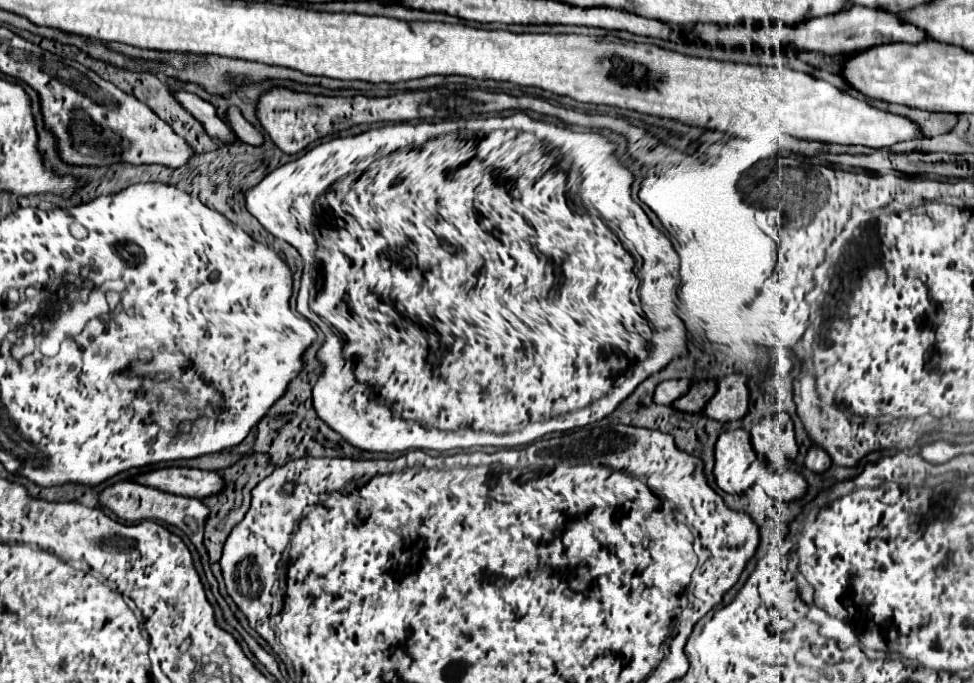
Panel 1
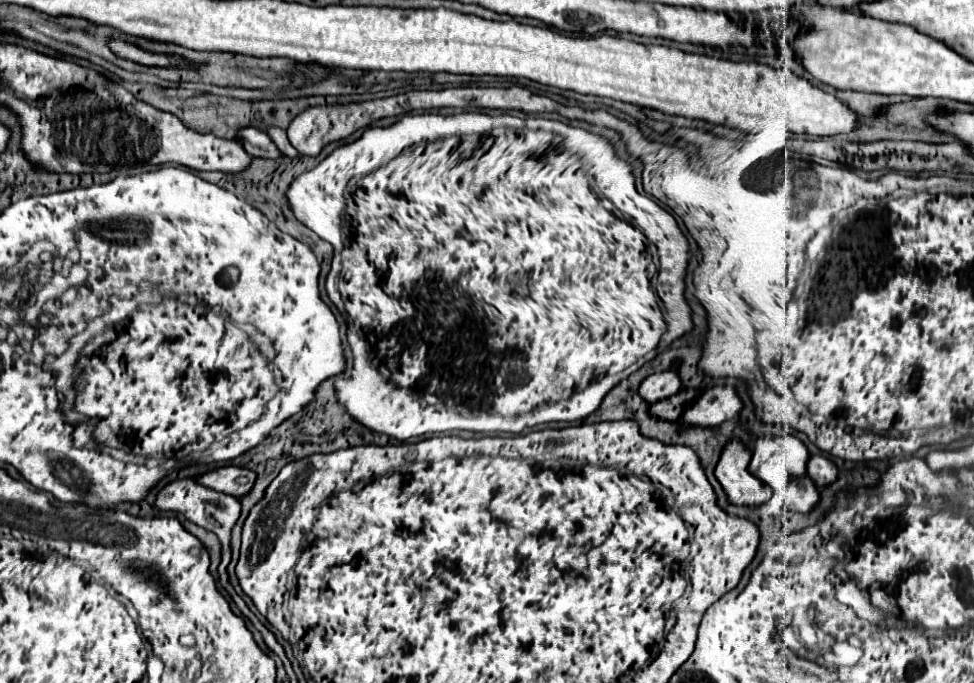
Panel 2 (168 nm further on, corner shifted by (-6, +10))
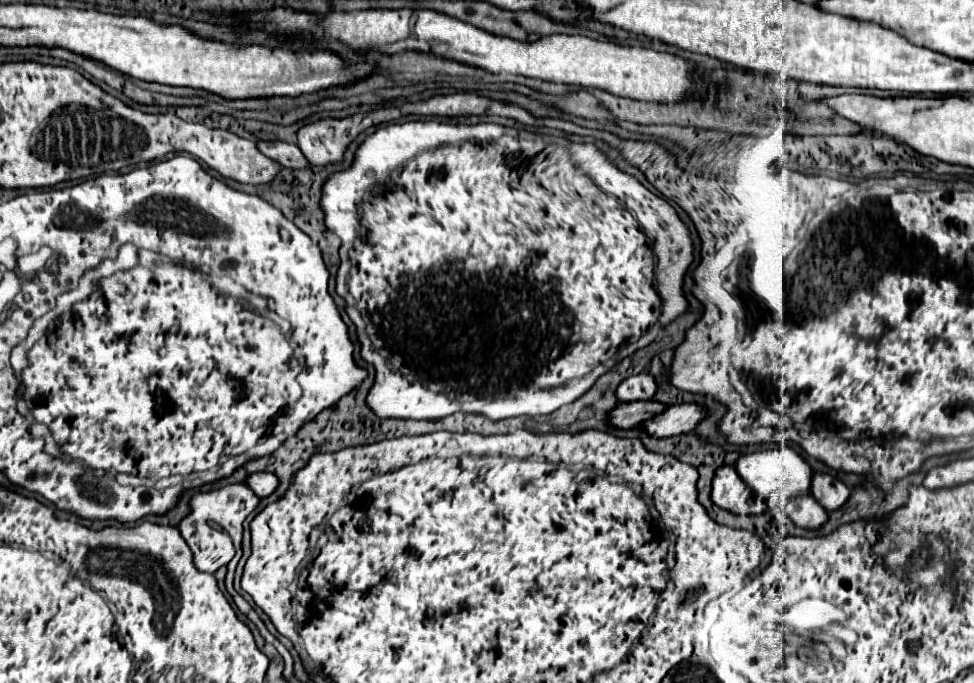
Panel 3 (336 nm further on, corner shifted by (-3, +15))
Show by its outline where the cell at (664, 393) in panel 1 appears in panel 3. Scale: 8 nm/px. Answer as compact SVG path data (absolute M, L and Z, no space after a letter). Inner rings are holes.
M639 373L633 377L627 377L617 387L617 401L629 403L629 401L649 401L657 391L657 383L649 373Z

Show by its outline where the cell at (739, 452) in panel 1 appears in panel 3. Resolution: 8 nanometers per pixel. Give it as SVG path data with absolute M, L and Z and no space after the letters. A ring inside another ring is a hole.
M727 465L717 469L711 499L717 507L727 509L735 515L761 515L767 511L767 505L761 499L755 499L753 493L737 475L737 471Z

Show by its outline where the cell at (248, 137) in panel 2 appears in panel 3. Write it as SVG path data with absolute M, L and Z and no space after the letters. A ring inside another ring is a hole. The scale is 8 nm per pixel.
M259 141L257 147L261 149L261 153L265 153L267 157L279 161L287 169L303 169L303 167L311 165L305 159L305 155L301 153L301 149L297 145L293 145L293 143L285 143L285 141Z

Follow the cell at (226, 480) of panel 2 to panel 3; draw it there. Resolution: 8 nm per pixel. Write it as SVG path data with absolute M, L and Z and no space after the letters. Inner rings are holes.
M253 473L247 477L247 487L251 487L257 497L269 497L279 487L279 477L273 473Z

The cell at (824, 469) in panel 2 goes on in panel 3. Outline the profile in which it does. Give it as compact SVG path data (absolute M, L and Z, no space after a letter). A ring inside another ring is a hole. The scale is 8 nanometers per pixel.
M815 473L813 483L811 483L813 497L821 501L825 511L837 511L851 495L851 491L837 479L833 479L827 473Z

